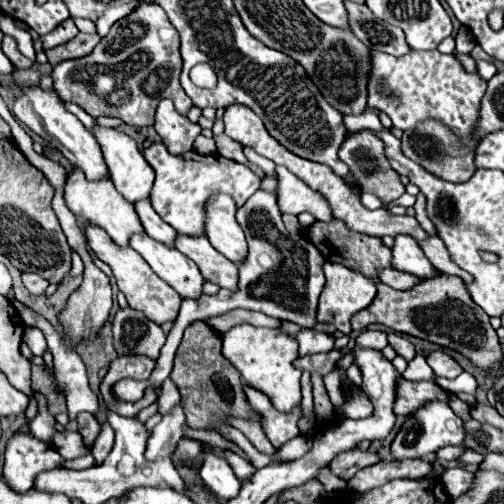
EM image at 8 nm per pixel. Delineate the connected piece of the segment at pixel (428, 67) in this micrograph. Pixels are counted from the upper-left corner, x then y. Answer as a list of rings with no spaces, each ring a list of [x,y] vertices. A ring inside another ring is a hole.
[[[372,50],[370,66],[368,108],[386,112],[394,128],[412,130],[418,122],[432,118],[446,124],[462,140],[476,136],[476,122],[480,118],[480,100],[486,90],[486,80],[476,74],[468,74],[454,54],[428,50],[394,58]]]

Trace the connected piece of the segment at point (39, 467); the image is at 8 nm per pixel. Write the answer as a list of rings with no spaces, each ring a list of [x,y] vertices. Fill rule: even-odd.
[[[28,432],[14,434],[4,454],[4,480],[14,492],[26,494],[34,488],[34,480],[40,472],[62,468],[62,464],[64,458],[52,446],[34,440]]]

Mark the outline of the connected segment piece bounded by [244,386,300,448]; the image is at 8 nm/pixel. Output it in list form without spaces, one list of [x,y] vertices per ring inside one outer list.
[[[244,386],[244,390],[246,390],[246,396],[248,396],[252,408],[262,416],[262,428],[276,448],[300,434],[298,426],[296,426],[296,422],[300,420],[300,408],[294,408],[294,412],[284,414],[284,412],[278,412],[270,404],[270,400],[266,400],[266,396],[262,396],[262,392],[254,392],[254,388],[246,388],[246,386]]]

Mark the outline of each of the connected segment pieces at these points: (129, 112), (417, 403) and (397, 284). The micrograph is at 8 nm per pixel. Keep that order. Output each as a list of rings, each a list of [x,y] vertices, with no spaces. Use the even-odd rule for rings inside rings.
[[[140,2],[128,16],[118,20],[90,56],[64,60],[52,72],[54,90],[62,100],[74,102],[94,118],[116,116],[132,126],[152,126],[154,110],[162,98],[170,98],[182,116],[194,106],[180,86],[182,56],[180,36],[166,12],[154,2]],[[152,76],[152,96],[144,84]]]
[[[400,380],[398,384],[398,404],[394,406],[394,412],[398,416],[410,416],[430,400],[442,400],[450,402],[450,396],[434,382],[410,382],[410,380]]]
[[[392,268],[380,270],[378,278],[396,290],[407,290],[410,286],[414,286],[414,276],[407,276],[406,272],[392,270]]]

